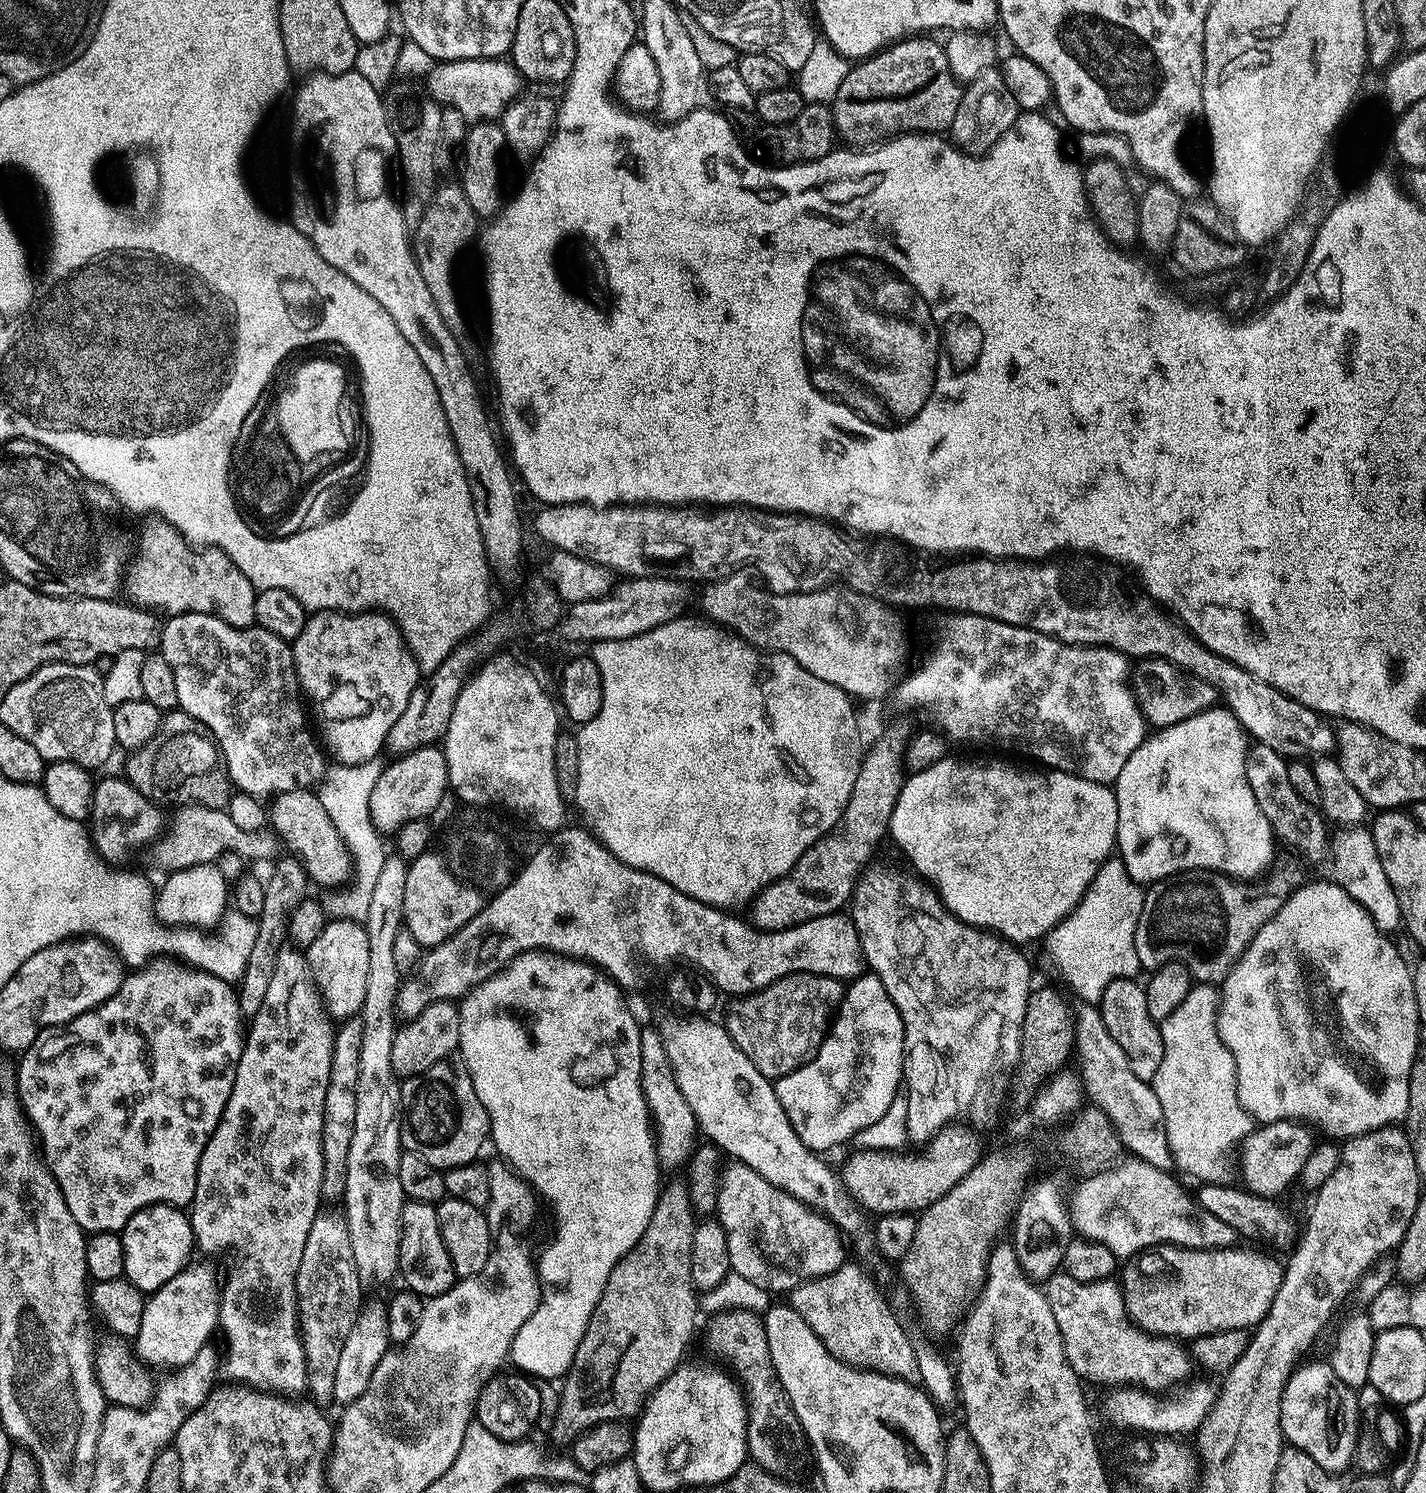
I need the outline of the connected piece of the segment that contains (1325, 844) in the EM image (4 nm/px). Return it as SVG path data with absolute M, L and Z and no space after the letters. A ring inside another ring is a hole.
M1253 743L1248 749L1246 758L1246 778L1250 782L1250 790L1254 790L1254 798L1272 823L1272 835L1281 845L1293 848L1300 856L1305 856L1310 863L1316 864L1319 860L1327 861L1330 856L1330 831L1317 805L1306 802L1294 786L1290 786L1288 777L1289 761L1279 756L1270 746Z

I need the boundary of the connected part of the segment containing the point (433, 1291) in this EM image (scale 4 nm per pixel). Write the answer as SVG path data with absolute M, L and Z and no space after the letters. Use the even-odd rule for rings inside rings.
M405 1199L402 1206L402 1226L400 1227L400 1270L399 1279L404 1279L403 1287L421 1298L431 1298L446 1294L458 1279L454 1262L446 1254L446 1242L442 1242L442 1230L438 1230L436 1205Z

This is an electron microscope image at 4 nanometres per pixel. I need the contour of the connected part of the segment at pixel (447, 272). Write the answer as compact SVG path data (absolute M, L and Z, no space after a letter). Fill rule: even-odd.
M458 182L441 183L414 224L414 251L420 264L420 273L426 282L426 290L430 290L430 298L434 298L438 314L442 314L446 326L457 334L463 333L464 312L460 309L460 300L456 297L456 284L452 281L452 271L456 268L452 259L455 258L456 252L462 251L475 236L477 239L481 224L481 217L477 216L474 206L470 206L470 198L466 198Z

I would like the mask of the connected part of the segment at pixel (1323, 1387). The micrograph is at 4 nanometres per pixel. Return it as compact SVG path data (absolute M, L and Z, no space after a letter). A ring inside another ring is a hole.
M1323 1359L1316 1360L1313 1364L1301 1363L1293 1371L1292 1377L1286 1382L1282 1394L1282 1430L1285 1441L1291 1447L1302 1450L1318 1462L1327 1472L1340 1474L1344 1467L1352 1464L1352 1455L1356 1445L1356 1434L1360 1429L1360 1411L1356 1408L1356 1392L1334 1374L1334 1370Z

